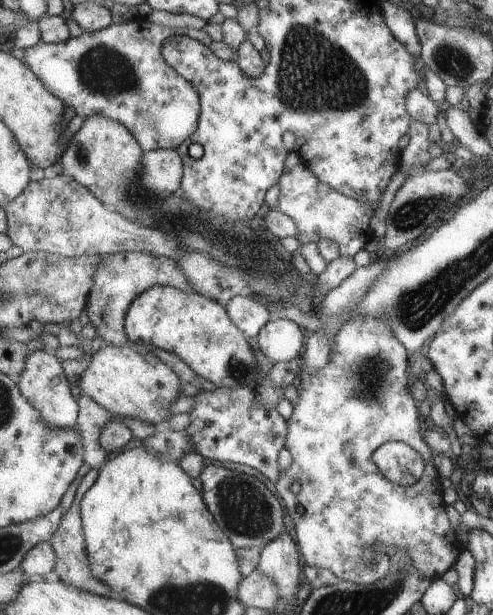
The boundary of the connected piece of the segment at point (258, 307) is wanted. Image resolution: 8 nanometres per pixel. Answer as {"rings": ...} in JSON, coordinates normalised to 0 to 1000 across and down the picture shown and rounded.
{"rings":[[[501,480],[471,485],[458,501],[477,525],[511,553],[519,553],[533,533],[554,519],[548,501]]]}

